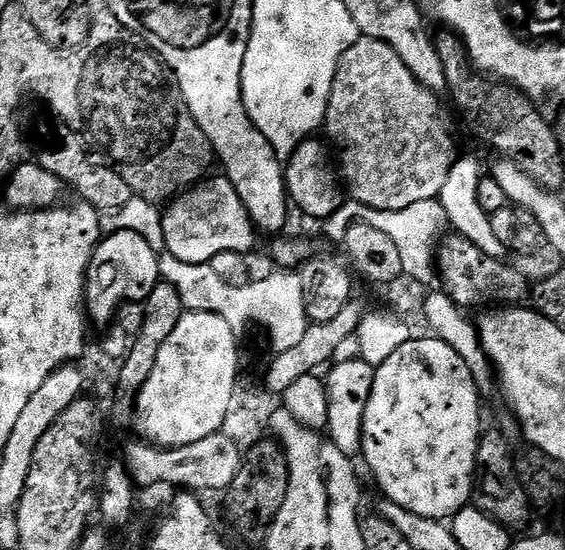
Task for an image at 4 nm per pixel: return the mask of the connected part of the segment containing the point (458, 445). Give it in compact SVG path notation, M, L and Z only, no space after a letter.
M426 336L420 341L406 341L393 351L393 355L389 355L389 359L385 359L385 363L377 366L373 395L369 395L369 407L365 407L361 457L367 460L386 500L397 503L397 507L405 507L405 511L413 511L413 515L446 522L468 508L473 497L473 486L477 481L475 460L481 432L481 398L465 359L461 359L453 347L438 337Z

